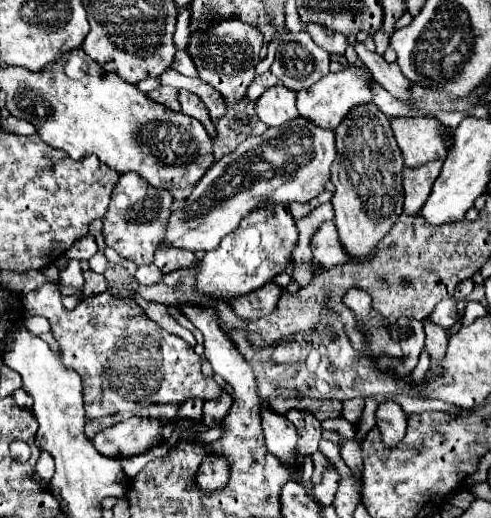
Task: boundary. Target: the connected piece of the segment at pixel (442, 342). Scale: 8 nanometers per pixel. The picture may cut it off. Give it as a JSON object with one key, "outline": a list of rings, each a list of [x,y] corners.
{"outline":[[[424,319],[424,331],[426,331],[426,351],[430,353],[430,365],[432,367],[440,365],[448,345],[448,333],[442,327],[432,325],[428,319]]]}

